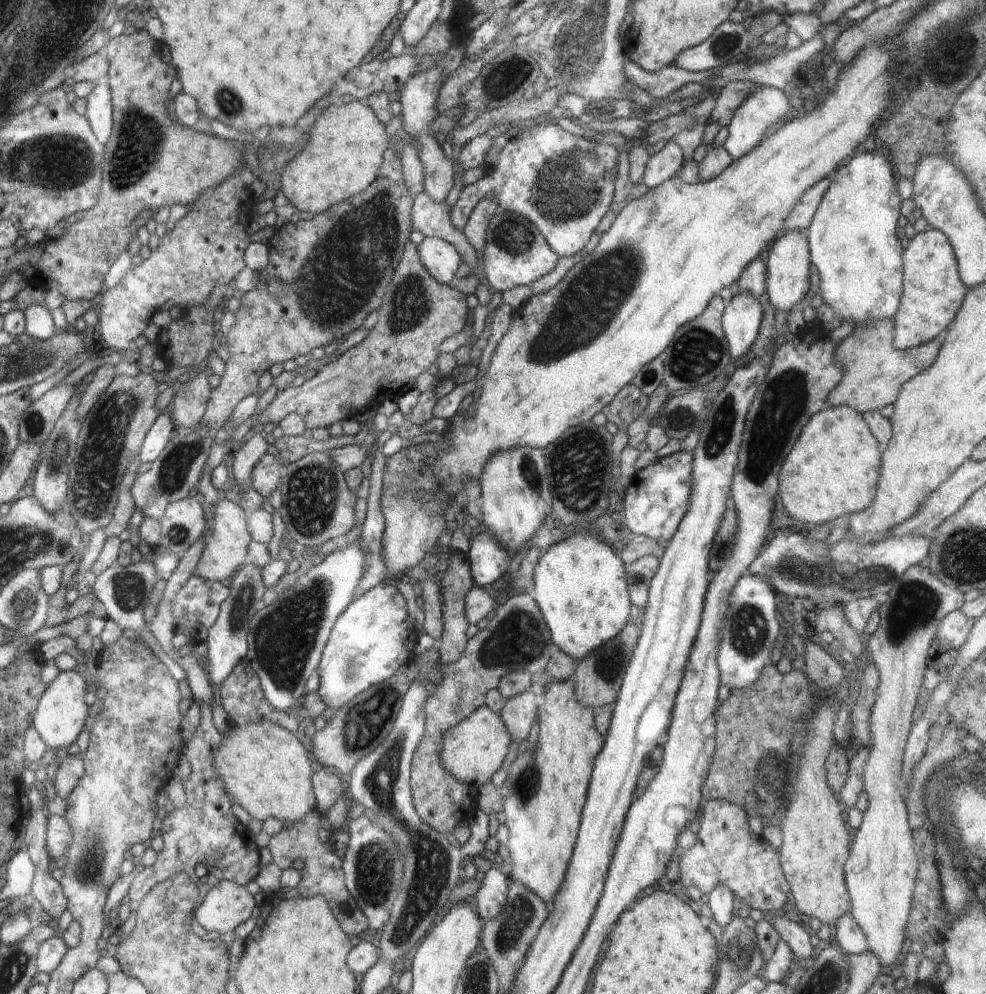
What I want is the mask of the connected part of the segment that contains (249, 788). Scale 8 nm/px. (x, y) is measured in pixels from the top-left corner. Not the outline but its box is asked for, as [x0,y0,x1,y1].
[215,719,314,822]

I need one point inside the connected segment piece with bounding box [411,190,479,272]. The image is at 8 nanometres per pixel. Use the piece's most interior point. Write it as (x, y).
(433, 218)

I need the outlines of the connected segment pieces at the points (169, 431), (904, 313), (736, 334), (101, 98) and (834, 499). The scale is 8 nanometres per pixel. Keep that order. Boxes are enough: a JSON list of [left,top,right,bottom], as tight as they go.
[[138,412,176,462],[895,229,968,349],[721,292,764,360],[85,84,113,145],[779,405,880,524]]

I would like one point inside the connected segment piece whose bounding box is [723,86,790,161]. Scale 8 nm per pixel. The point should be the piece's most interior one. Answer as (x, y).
(765, 106)

